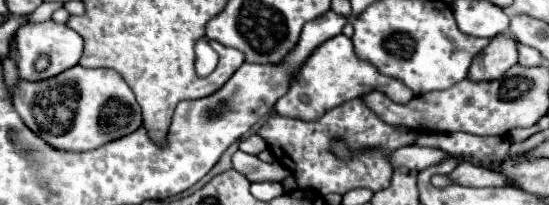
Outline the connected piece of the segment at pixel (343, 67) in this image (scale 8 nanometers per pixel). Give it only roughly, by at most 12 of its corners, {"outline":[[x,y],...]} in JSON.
{"outline":[[344,34],[324,42],[278,100],[288,118],[324,112],[384,90],[414,96],[360,60]]}

